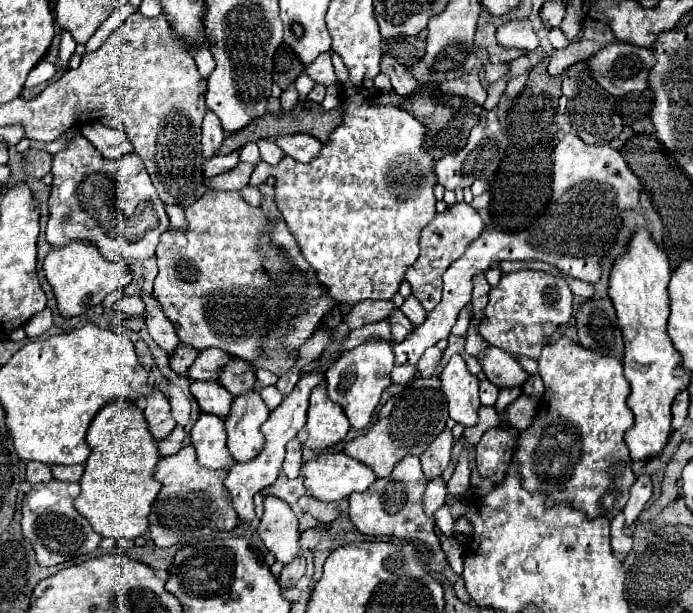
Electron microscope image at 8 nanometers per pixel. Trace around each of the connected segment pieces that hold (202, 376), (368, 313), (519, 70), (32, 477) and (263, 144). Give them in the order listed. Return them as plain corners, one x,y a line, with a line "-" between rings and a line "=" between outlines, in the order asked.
206,348
200,350
194,364
188,368
190,380
216,380
218,370
230,360
226,352
220,352
218,348
=
364,300
364,302
358,302
358,304
354,305
351,311
343,317
343,321
350,330
356,330
356,328
360,328
364,324
384,320
392,312
392,308
394,308
392,302
=
526,54
510,62
510,74
512,74
512,76
526,74
526,72
530,72
530,68
532,68
532,64
530,64
530,60
528,60
528,56
526,56
=
28,462
26,464
26,480
30,484
38,484
38,482
50,482
52,480
52,472
46,464
42,462
=
258,140
258,150
260,150
260,156
264,162
276,166
284,156
282,156
282,150
274,144
274,140

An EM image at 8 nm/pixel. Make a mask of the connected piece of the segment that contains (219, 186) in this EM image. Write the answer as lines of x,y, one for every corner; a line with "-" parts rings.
240,162
236,168
208,180
208,188
212,188
212,190
242,190
250,180
252,170
254,170
252,164

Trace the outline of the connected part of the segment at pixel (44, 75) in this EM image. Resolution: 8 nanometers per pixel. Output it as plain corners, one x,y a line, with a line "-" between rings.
42,60
42,62
28,74
28,80
26,80
24,86
26,86
26,88
38,86
38,84
42,84
42,82
52,80
54,74
56,74
56,66
50,64
50,62
46,62
46,60

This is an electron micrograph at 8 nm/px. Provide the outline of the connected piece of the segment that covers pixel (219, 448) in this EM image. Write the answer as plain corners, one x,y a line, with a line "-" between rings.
200,414
192,428
192,444
196,448
198,462
206,468
230,468
232,456
226,448
224,420
216,414

